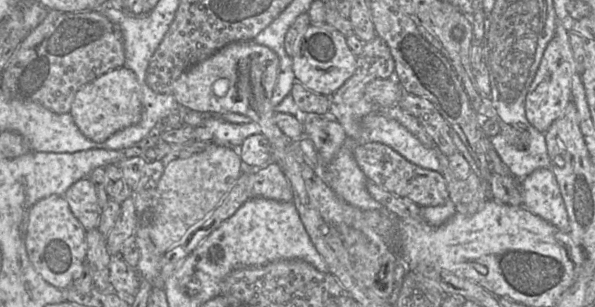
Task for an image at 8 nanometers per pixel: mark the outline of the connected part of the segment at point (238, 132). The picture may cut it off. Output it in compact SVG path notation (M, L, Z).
M210 118L205 120L202 125L213 133L215 143L228 145L237 152L247 137L261 133L260 126L253 121L246 124L235 124L220 118Z

